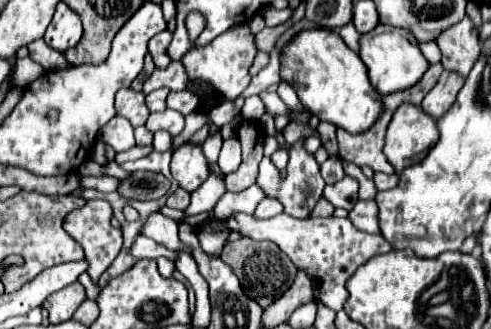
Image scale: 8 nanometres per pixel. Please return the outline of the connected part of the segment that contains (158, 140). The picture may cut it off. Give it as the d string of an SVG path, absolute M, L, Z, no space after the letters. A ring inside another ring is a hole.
M160 130L154 134L154 150L156 152L166 152L166 150L172 150L172 134L166 132L166 130Z

